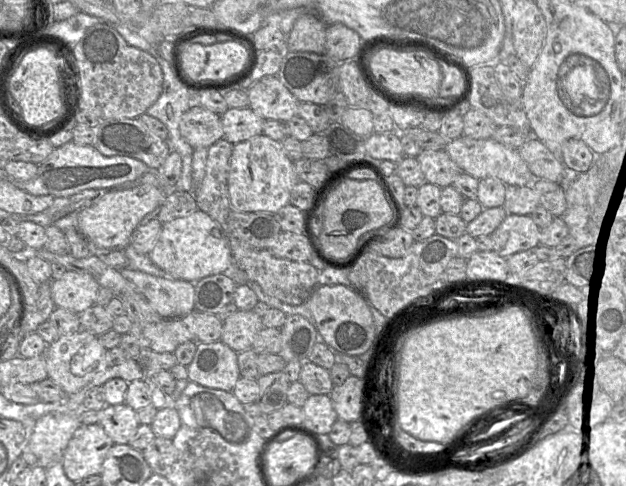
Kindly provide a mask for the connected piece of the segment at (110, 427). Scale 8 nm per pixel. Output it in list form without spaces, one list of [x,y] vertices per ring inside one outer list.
[[[125,403],[104,408],[99,424],[114,444],[128,444],[140,425],[136,411]]]

